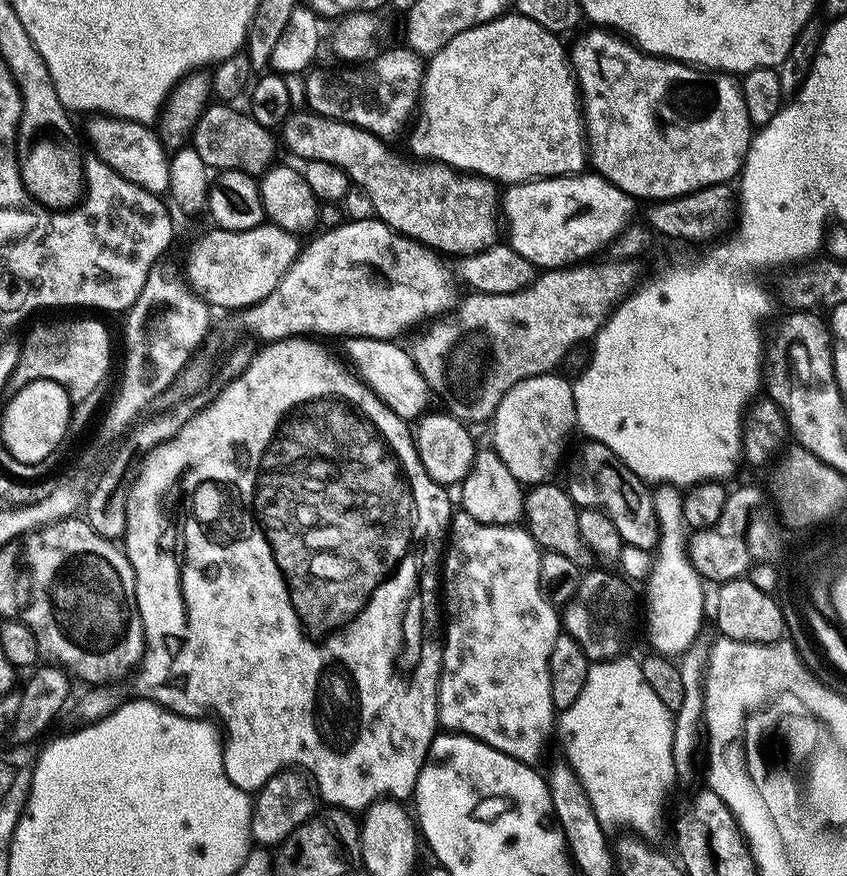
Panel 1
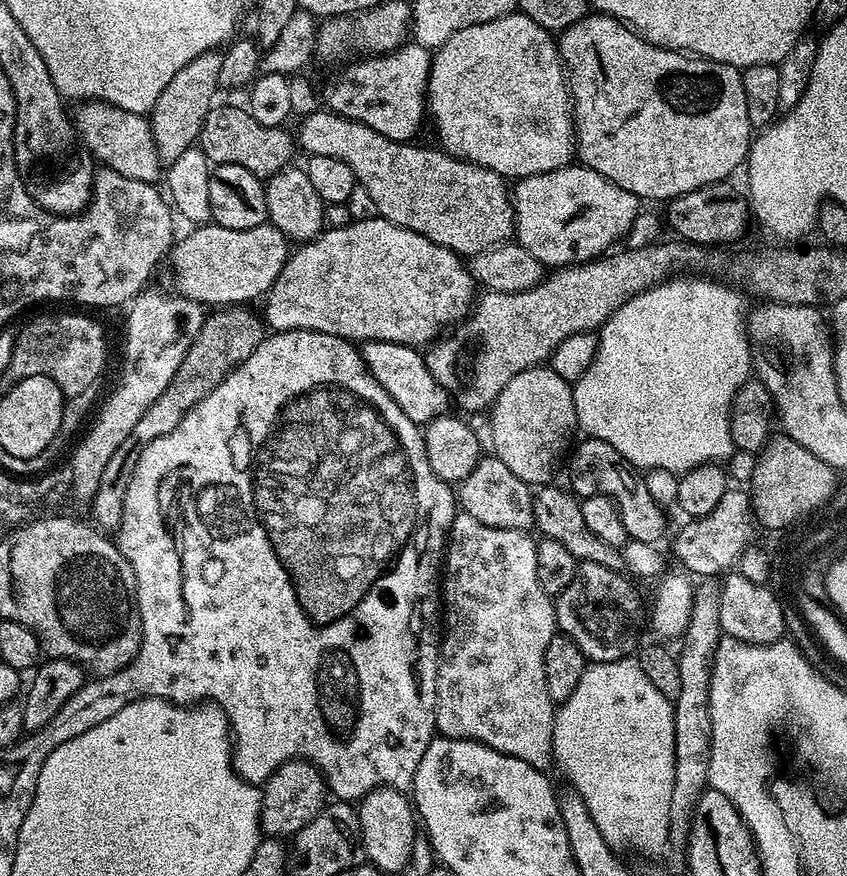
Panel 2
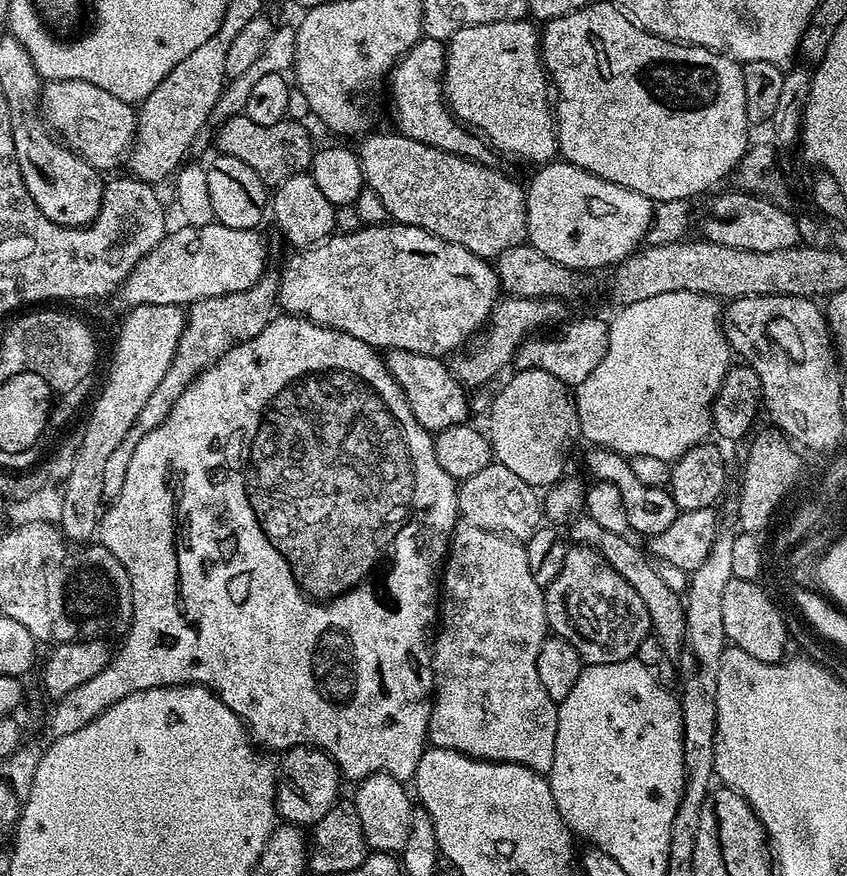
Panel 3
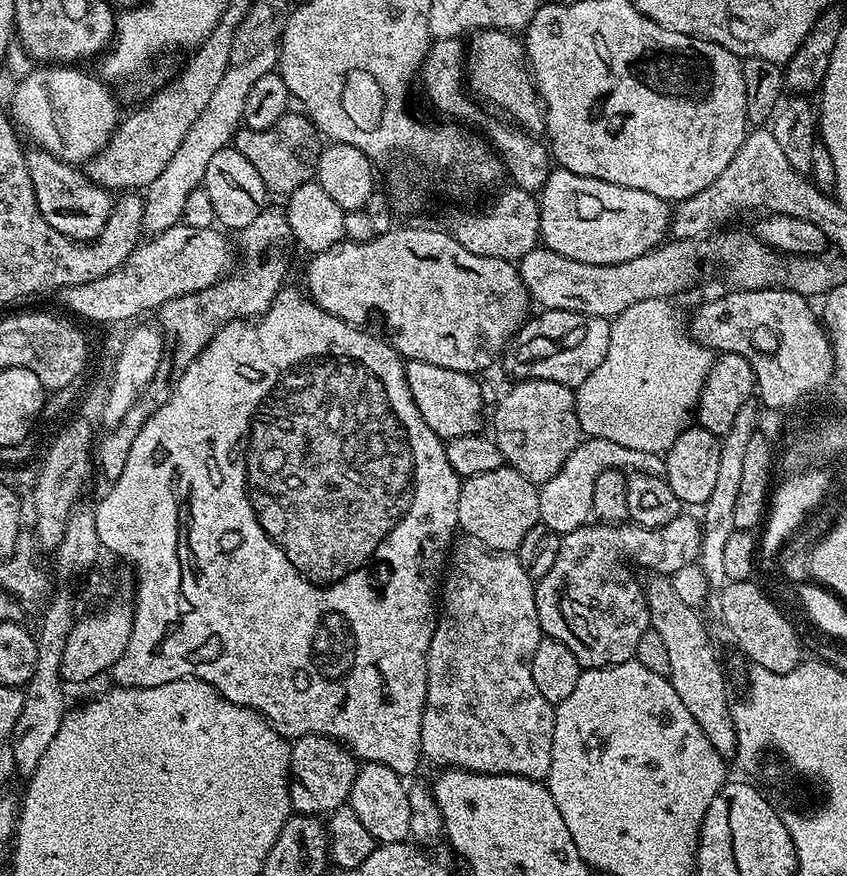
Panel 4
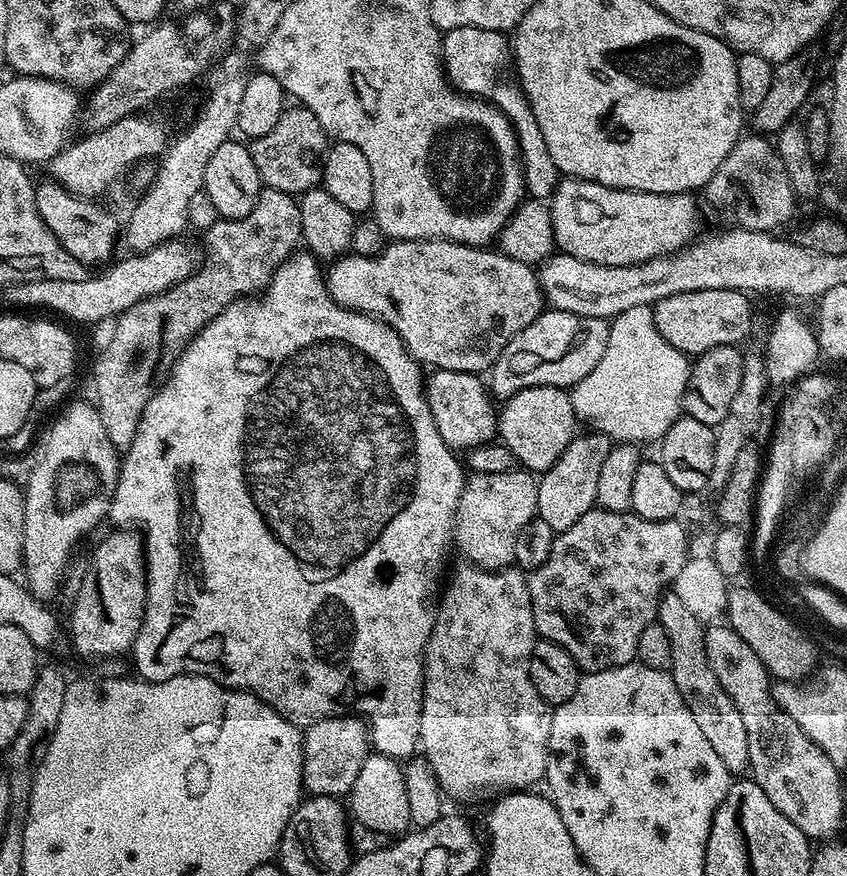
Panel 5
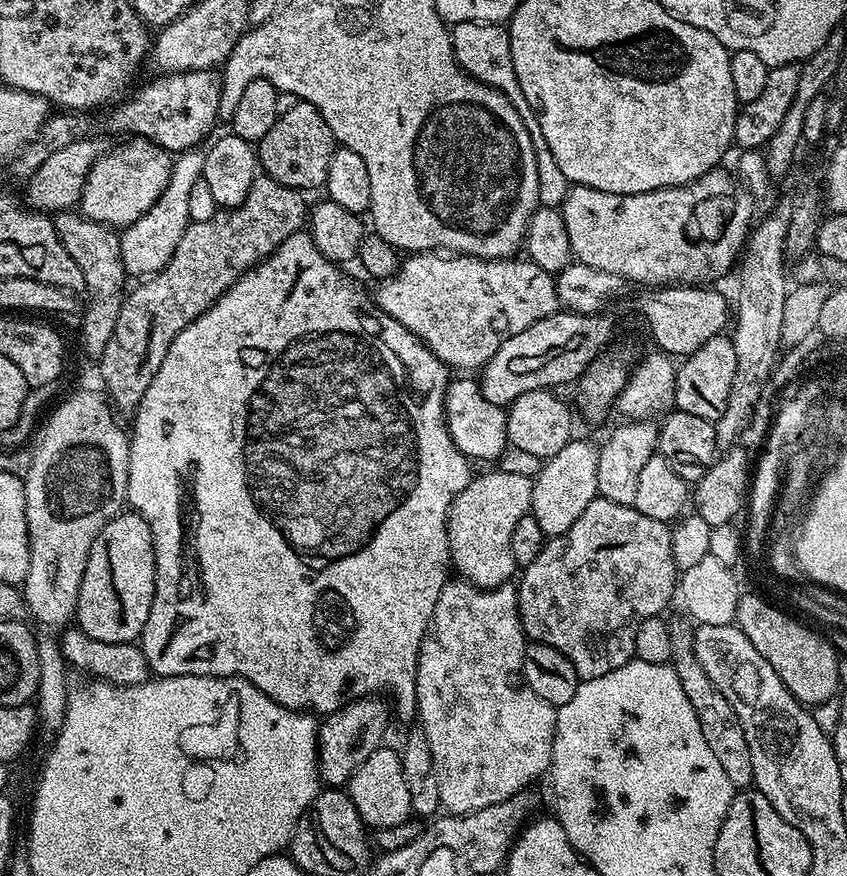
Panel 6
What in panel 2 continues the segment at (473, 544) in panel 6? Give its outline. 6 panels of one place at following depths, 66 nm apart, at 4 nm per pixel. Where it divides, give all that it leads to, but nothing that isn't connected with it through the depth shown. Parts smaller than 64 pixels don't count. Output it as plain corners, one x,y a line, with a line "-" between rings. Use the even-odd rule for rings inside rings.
495,454
485,455
470,470
465,480
458,484
458,504
463,511
468,512
478,522
495,528
519,528
528,530
533,527
532,522
532,497
533,489
518,478
506,467

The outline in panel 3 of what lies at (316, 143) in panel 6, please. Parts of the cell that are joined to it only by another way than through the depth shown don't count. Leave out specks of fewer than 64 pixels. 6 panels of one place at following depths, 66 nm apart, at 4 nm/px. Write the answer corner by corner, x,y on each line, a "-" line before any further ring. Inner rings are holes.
244,115
231,116
229,120
219,121
220,129
216,132
215,151
222,156
239,158
246,162
258,178
269,186
286,182
299,172
308,172
312,166
312,136
293,118
285,118
282,122
274,122
274,126
258,126
258,122
250,122

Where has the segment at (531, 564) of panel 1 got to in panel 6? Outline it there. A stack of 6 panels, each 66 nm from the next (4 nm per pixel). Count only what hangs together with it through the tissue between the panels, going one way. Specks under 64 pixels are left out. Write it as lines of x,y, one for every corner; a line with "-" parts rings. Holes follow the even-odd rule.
463,578
449,579
445,584
442,594
438,594
438,602
434,606
434,614
432,615
432,622
428,626
428,631
424,640
420,644
420,653
418,654
418,662
416,663
416,716
420,724
418,724
419,731
426,734
426,742
430,742
430,754
432,755
432,774
438,778
438,794
440,795
440,806
445,813
464,816
467,812
477,812
486,806
494,806
498,802
508,800
516,792
523,792
532,783
539,778
540,775
547,773
552,767
552,747
554,746
554,730
556,729
556,708
550,702
546,702
546,698
538,698
538,694
534,694
534,690
530,690
530,686
524,683
524,650
526,647
526,637
524,629
520,626
520,607
518,606
518,598
516,593
518,591
515,583
509,582
498,586
497,588
479,588
473,584
468,583

